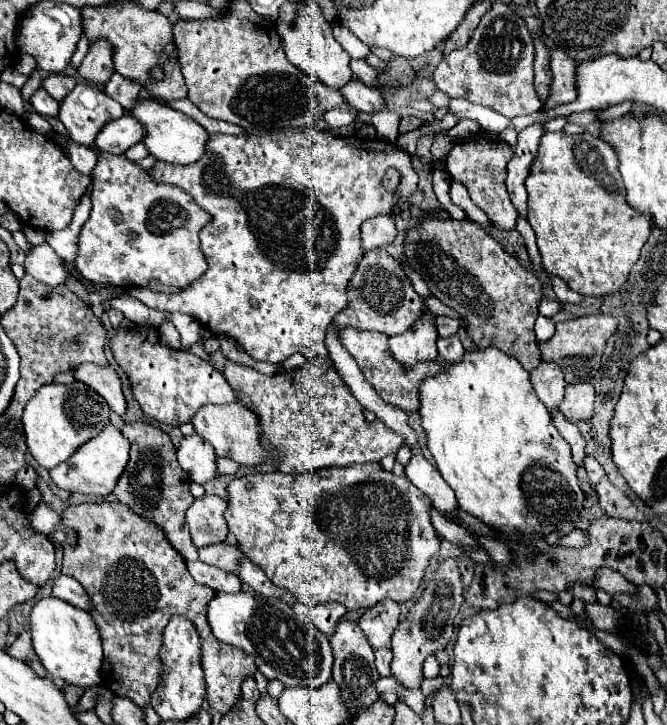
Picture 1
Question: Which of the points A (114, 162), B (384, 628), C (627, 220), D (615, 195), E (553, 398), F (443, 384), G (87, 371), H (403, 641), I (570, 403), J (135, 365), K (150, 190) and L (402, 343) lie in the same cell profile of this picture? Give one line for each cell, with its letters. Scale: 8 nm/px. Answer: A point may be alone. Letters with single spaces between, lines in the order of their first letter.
A K
B
C D
E
F
G
H
I
J
L

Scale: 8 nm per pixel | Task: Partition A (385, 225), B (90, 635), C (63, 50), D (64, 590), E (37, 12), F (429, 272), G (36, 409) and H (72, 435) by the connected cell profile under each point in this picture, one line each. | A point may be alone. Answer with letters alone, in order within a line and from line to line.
A
B
C E
D
F
G H

